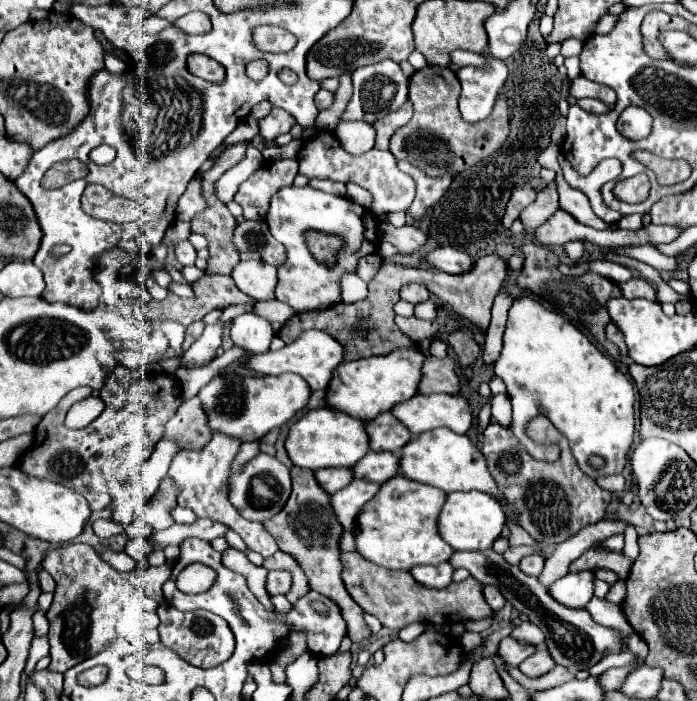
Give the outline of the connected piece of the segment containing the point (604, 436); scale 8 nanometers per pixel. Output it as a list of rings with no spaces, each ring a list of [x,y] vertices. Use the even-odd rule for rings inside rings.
[[[533,296],[517,298],[513,308],[509,308],[503,350],[495,362],[495,374],[505,382],[507,396],[513,404],[511,430],[529,454],[539,458],[539,448],[535,446],[531,452],[525,440],[531,440],[527,436],[529,420],[533,420],[539,414],[539,406],[543,406],[555,428],[569,438],[571,452],[585,474],[599,478],[625,470],[635,434],[633,384],[565,314]],[[591,456],[603,458],[605,464],[593,468],[589,464]]]

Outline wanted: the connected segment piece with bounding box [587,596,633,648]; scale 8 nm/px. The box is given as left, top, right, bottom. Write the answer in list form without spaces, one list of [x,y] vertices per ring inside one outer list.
[[[593,596],[593,600],[587,604],[587,610],[589,610],[589,614],[593,616],[593,620],[595,620],[597,624],[617,630],[619,636],[621,636],[623,648],[627,646],[627,640],[629,640],[629,636],[633,634],[633,628],[631,628],[631,624],[627,622],[621,604],[613,604],[613,602],[609,602],[609,600],[599,600],[599,598]]]

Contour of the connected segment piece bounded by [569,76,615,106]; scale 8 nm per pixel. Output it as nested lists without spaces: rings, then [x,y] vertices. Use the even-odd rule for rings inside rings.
[[[583,76],[571,80],[569,94],[575,96],[575,98],[585,98],[585,96],[589,96],[589,98],[599,98],[599,100],[611,104],[611,106],[615,104],[615,92],[613,92],[609,86],[605,86],[605,84],[597,84],[597,82],[591,82],[591,80],[583,78]]]

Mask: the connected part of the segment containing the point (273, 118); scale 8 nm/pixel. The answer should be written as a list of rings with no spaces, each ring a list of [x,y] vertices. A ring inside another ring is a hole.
[[[273,108],[263,120],[259,120],[259,128],[261,128],[261,138],[267,142],[273,142],[275,136],[285,134],[293,128],[295,120],[289,112],[281,110],[281,108]]]

